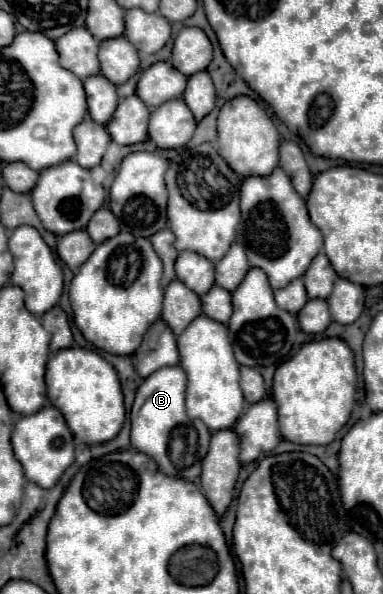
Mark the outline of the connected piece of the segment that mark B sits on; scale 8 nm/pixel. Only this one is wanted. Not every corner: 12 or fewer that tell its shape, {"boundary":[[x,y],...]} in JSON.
{"boundary":[[181,366],[139,386],[131,446],[197,480],[211,432],[185,412]]}

